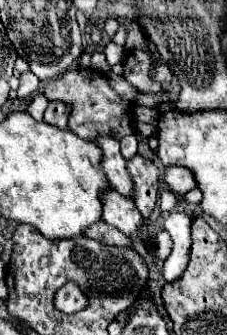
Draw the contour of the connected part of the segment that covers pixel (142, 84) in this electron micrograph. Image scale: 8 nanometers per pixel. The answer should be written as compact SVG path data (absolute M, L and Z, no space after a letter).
M150 41L150 53L134 49L126 55L126 59L122 63L124 65L124 79L128 83L132 83L140 93L158 93L160 83L152 79L150 71L162 63L164 61L162 61L156 45Z

